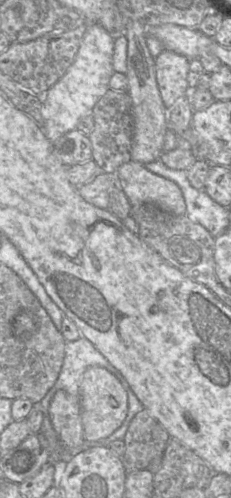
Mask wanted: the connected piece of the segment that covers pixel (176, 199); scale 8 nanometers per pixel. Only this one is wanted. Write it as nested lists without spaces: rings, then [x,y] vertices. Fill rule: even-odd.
[[[130,160],[118,168],[117,177],[132,205],[152,203],[176,216],[186,214],[180,187],[174,181],[150,172],[145,165]]]

